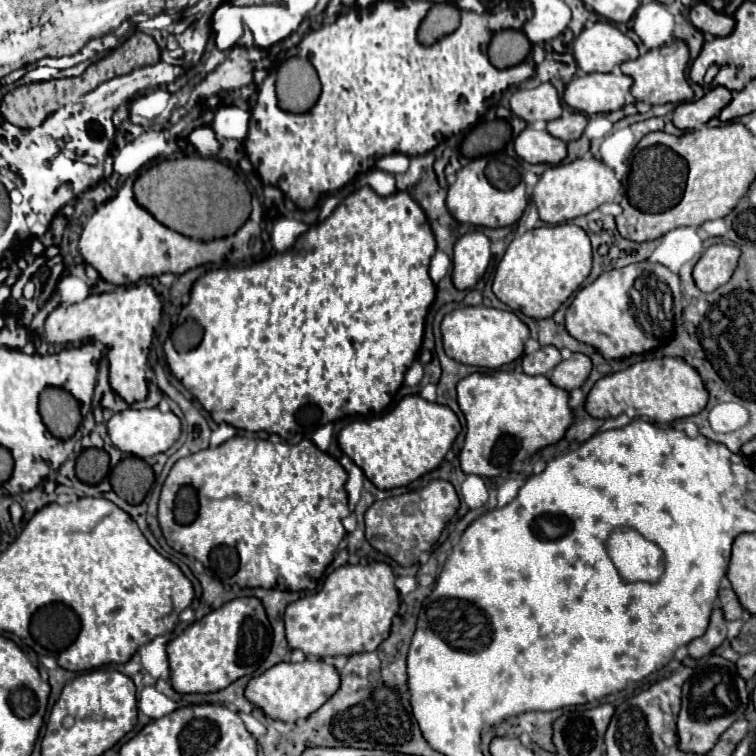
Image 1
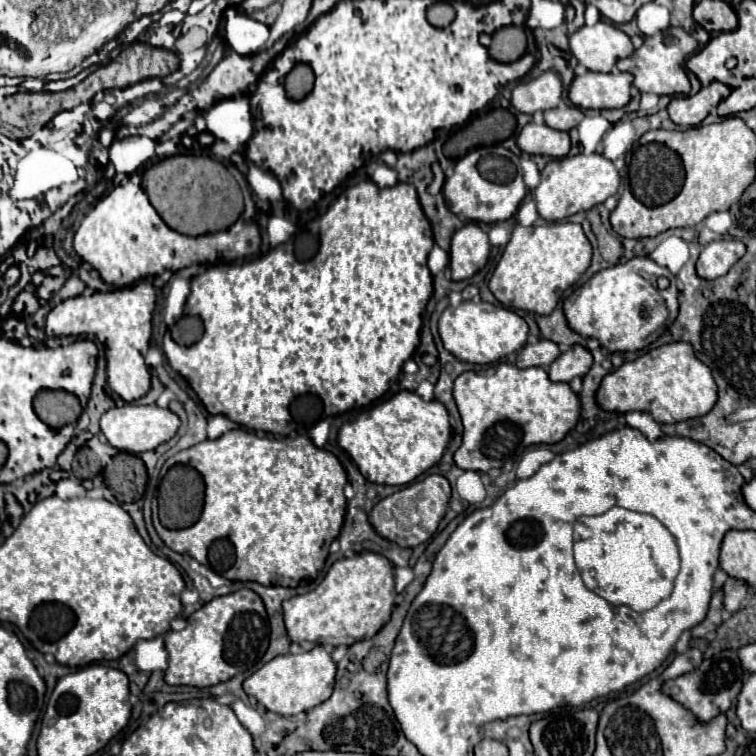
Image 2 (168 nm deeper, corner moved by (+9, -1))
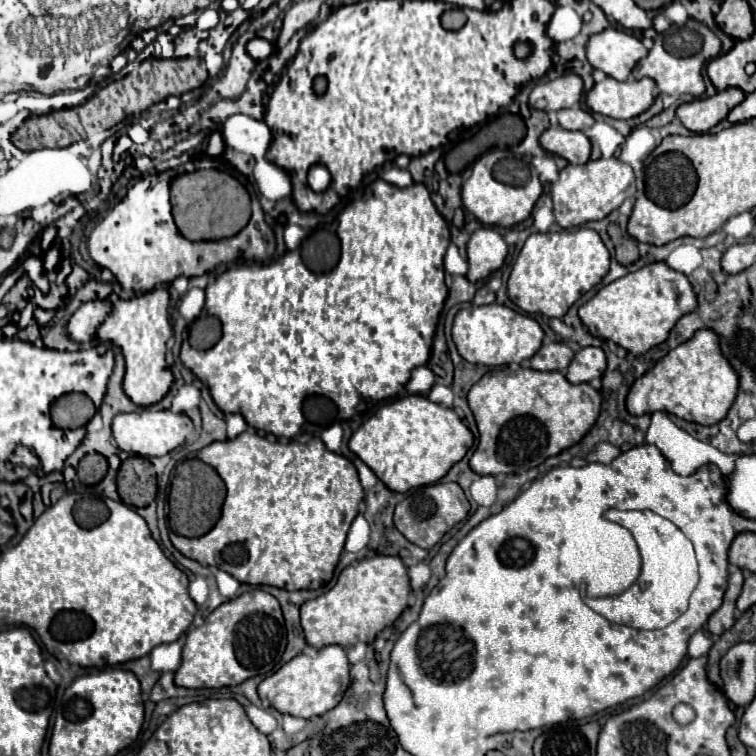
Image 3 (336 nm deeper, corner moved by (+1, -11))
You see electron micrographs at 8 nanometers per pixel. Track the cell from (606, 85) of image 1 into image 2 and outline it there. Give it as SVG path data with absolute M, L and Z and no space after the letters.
M578 64L569 88L569 100L577 108L591 110L623 108L631 98L629 90L631 90L631 74L621 72L617 67L607 74L591 72Z

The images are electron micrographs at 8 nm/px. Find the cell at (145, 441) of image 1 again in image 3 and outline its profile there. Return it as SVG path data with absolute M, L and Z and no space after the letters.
M141 410L141 412L117 414L113 420L113 436L119 448L143 458L165 456L173 448L181 446L191 430L193 430L191 418L185 414L175 414L171 410Z

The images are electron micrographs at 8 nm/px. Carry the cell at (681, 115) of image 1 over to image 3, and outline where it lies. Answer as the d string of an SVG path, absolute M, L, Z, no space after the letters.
M727 88L711 98L697 98L697 100L683 102L677 108L677 118L683 122L687 130L695 134L709 132L723 118L727 118L731 108L735 108L743 98L745 92L741 88Z

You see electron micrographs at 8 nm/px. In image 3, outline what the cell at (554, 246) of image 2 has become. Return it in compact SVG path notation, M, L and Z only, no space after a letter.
M580 226L575 230L531 234L511 270L509 298L529 314L561 318L565 312L609 272L611 256L595 230Z

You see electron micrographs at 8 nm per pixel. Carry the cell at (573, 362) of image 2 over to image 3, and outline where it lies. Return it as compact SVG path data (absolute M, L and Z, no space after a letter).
M587 346L575 354L565 376L571 384L583 384L583 382L591 382L593 378L603 376L605 366L607 366L605 352L601 348Z

